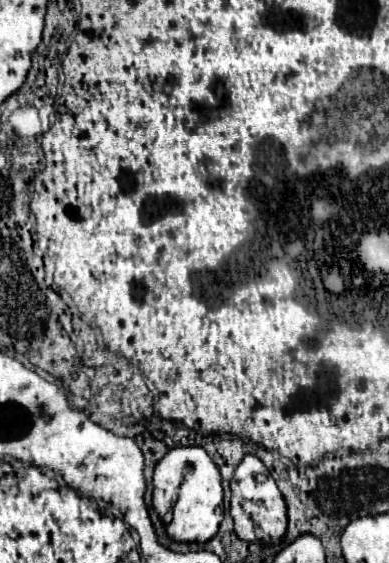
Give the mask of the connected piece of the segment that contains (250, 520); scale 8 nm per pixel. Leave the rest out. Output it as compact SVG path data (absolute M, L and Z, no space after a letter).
M247 454L235 468L235 476L231 480L231 494L233 496L229 512L235 522L235 534L241 540L257 544L279 544L283 540L287 530L287 506L275 480L257 456Z

